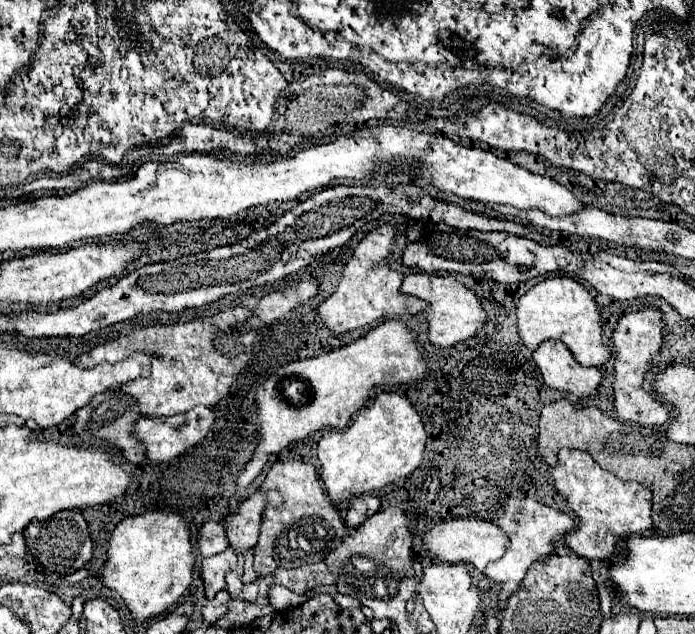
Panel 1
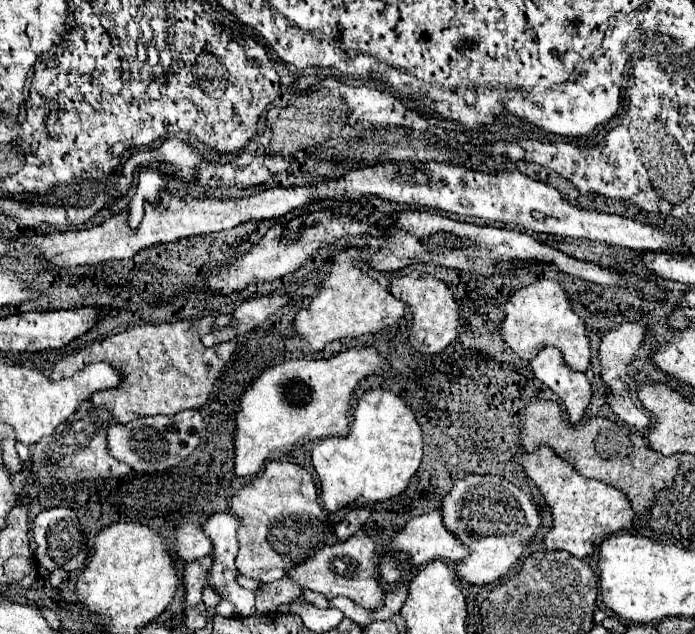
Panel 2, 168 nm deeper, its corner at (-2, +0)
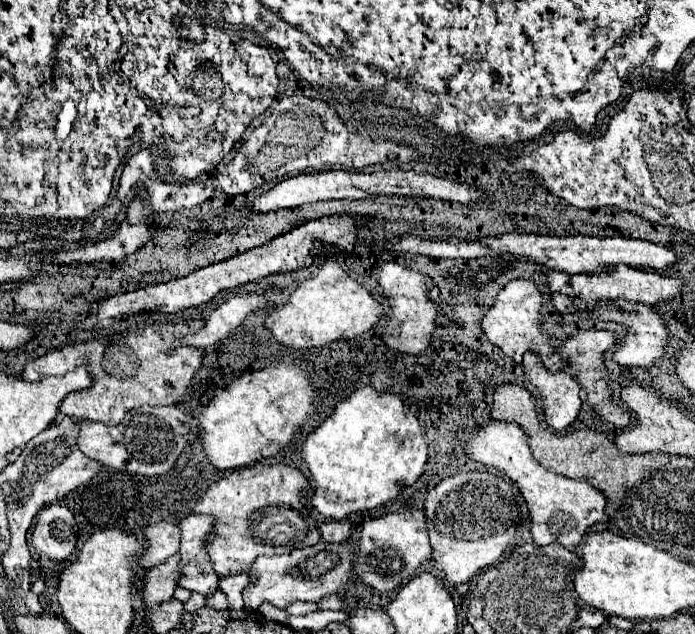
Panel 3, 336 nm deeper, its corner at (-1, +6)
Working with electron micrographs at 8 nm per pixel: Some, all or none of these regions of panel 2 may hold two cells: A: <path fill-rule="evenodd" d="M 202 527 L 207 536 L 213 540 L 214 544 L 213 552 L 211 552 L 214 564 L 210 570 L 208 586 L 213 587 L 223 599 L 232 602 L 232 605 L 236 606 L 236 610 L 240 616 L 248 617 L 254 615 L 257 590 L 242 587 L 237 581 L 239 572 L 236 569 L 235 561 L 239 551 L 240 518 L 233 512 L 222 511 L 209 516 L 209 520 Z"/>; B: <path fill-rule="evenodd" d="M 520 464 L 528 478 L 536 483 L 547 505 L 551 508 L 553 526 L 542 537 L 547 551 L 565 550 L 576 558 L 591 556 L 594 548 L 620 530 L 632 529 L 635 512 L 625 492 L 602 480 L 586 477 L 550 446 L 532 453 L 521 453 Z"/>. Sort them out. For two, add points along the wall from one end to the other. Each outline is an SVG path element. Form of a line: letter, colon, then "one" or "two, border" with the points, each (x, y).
A: one
B: one

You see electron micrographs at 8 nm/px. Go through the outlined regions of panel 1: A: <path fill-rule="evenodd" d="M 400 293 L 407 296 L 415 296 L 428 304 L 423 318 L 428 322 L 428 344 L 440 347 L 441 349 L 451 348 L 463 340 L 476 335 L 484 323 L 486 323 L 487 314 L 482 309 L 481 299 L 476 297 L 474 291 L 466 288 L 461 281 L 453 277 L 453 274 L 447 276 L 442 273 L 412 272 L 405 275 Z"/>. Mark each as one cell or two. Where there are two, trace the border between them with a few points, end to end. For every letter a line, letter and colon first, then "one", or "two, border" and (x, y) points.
A: one

